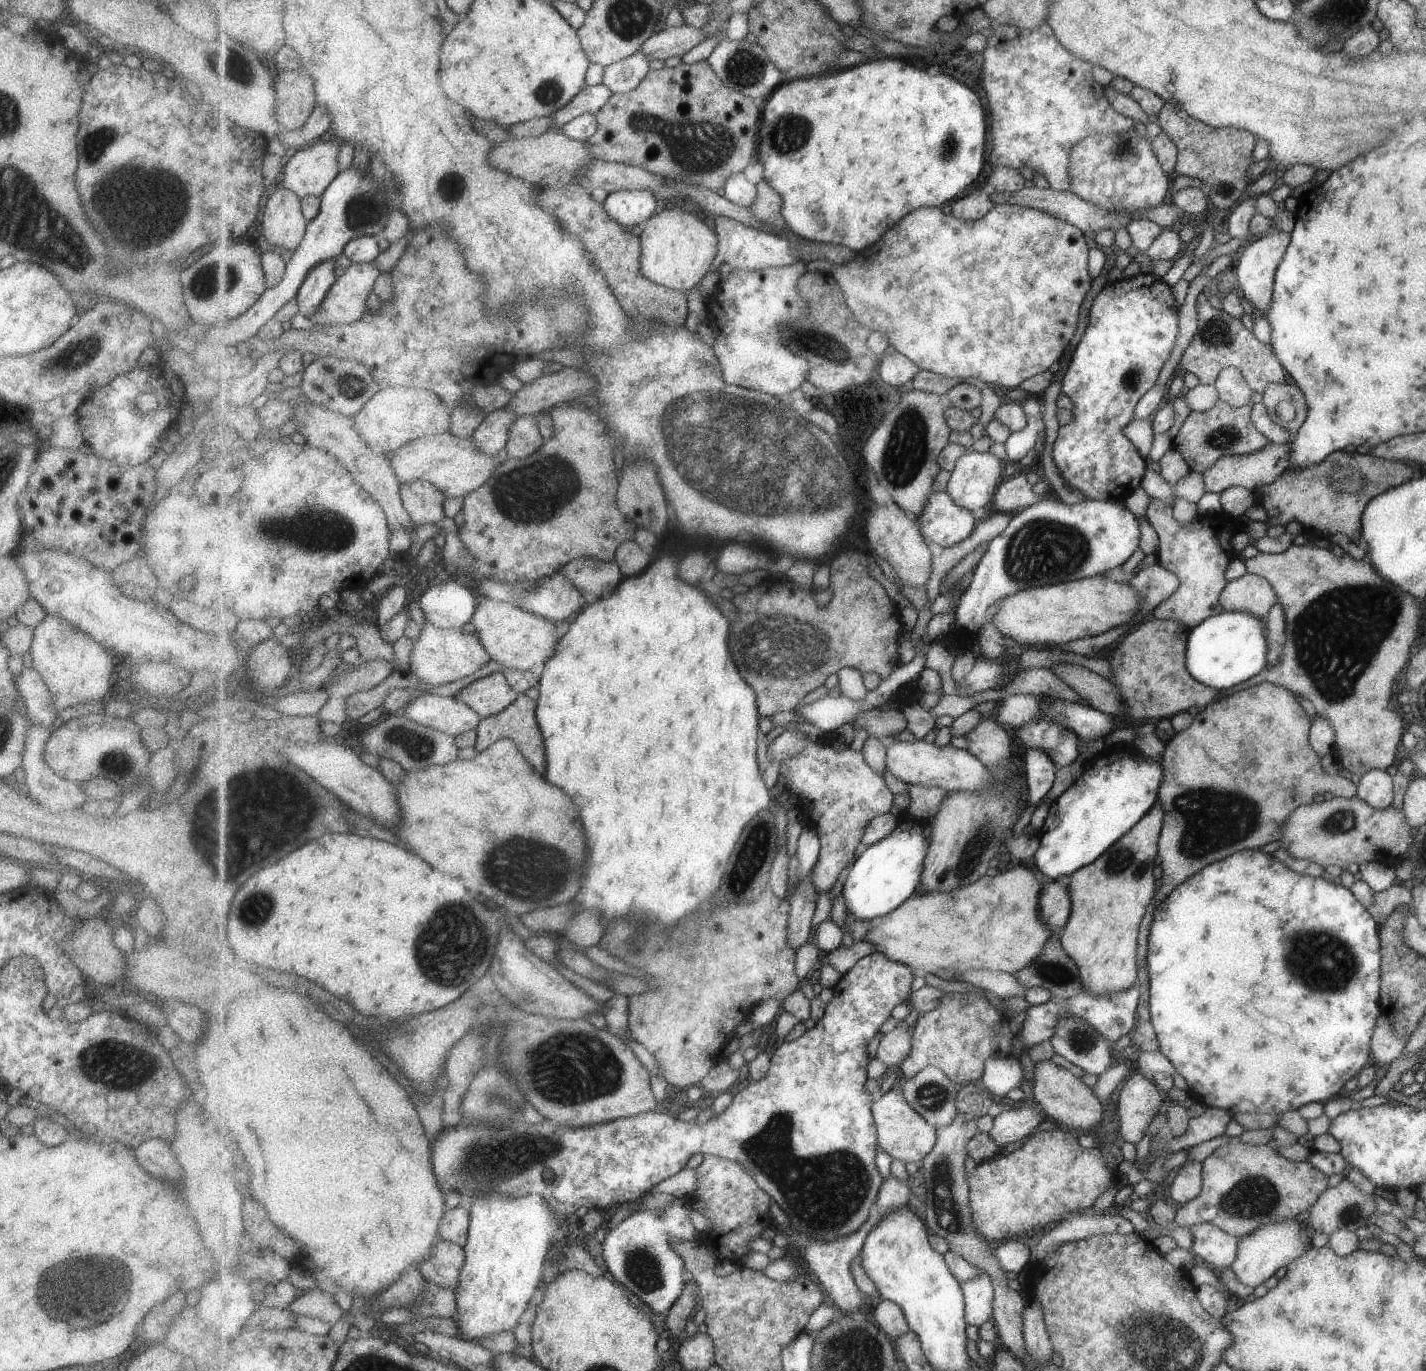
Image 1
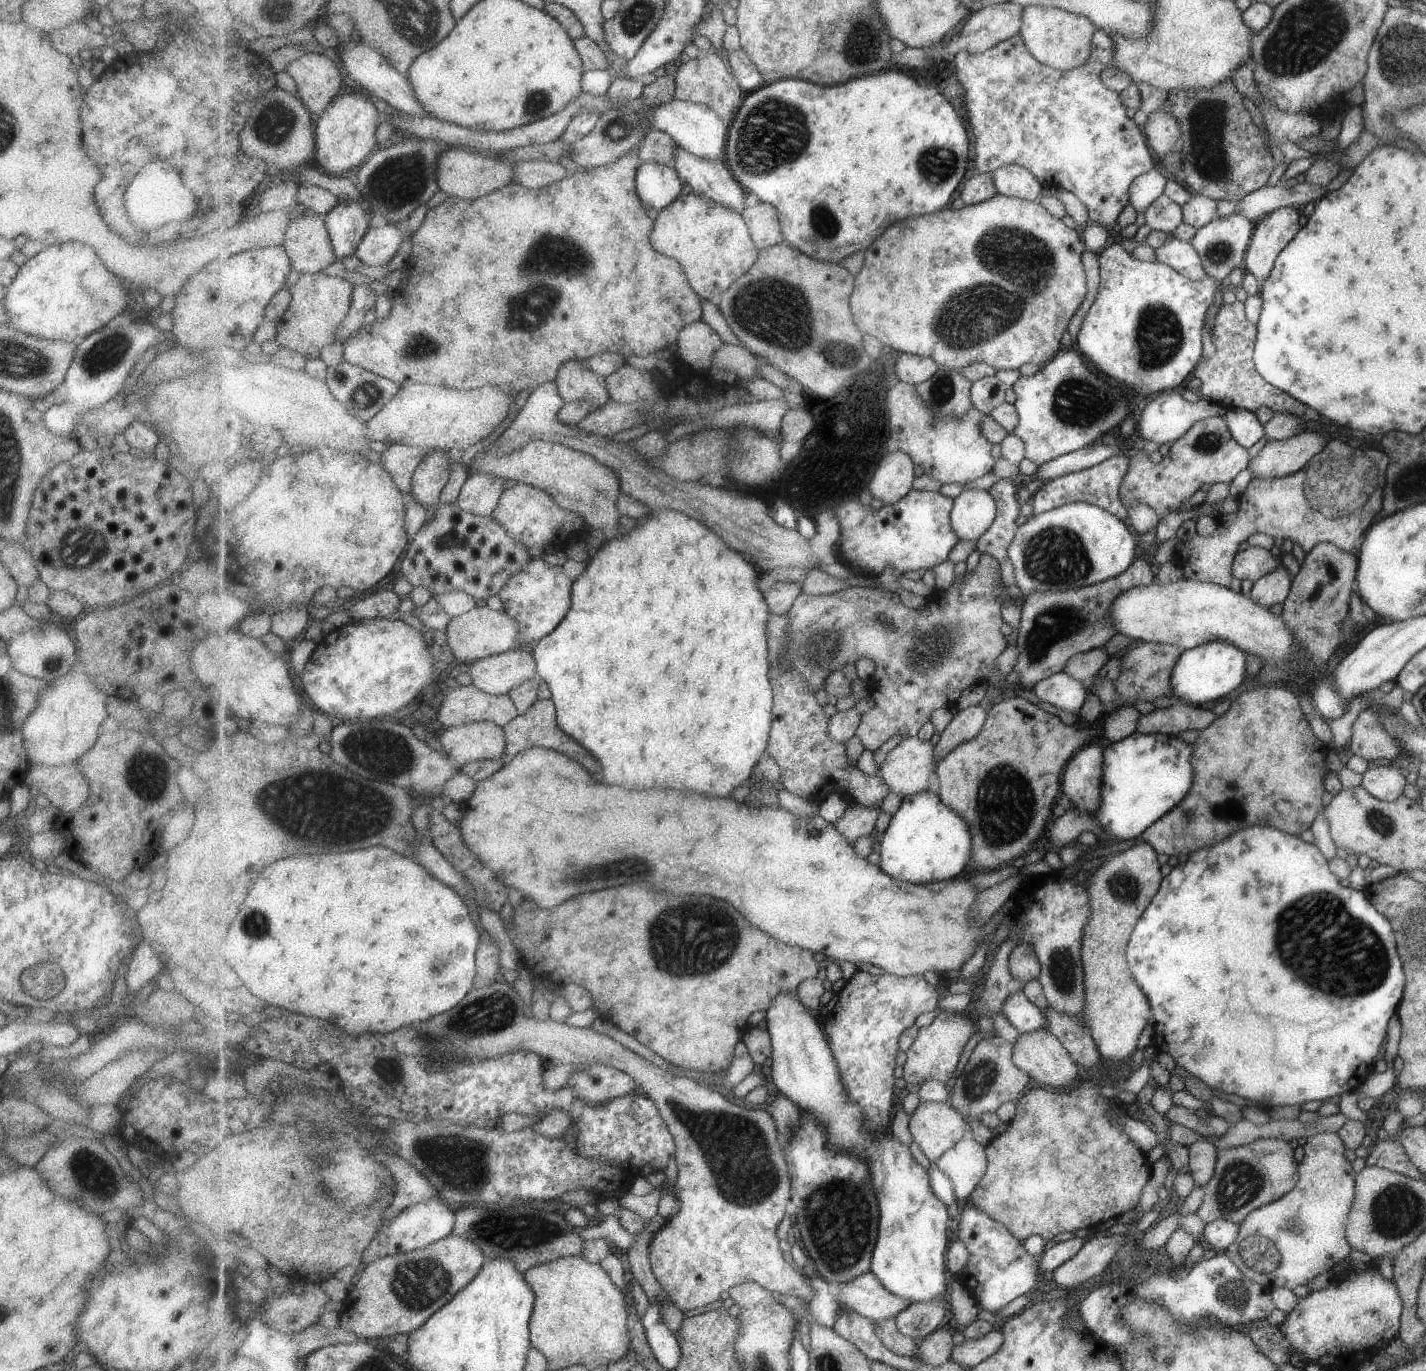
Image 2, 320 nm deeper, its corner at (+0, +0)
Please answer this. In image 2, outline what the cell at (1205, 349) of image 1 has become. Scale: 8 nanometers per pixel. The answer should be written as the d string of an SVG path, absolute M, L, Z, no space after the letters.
M1240 301L1225 303L1219 307L1217 316L1210 334L1210 340L1215 346L1215 354L1208 360L1201 359L1193 371L1199 378L1201 385L1196 390L1200 397L1210 403L1217 403L1226 409L1240 408L1251 411L1257 407L1265 406L1273 412L1284 412L1306 420L1321 420L1321 416L1310 406L1295 400L1286 392L1279 390L1272 384L1265 382L1255 370L1252 359L1256 325L1247 320L1244 315L1244 304Z

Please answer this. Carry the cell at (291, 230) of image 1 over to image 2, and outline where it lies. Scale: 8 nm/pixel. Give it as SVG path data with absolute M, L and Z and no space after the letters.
M299 211L289 225L284 244L293 270L305 274L319 273L337 262L325 216Z

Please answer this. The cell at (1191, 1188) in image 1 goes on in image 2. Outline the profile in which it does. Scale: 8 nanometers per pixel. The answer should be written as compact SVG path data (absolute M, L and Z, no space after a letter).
M1197 1140L1188 1147L1189 1176L1193 1186L1204 1186L1212 1178L1216 1166L1216 1147L1207 1140Z

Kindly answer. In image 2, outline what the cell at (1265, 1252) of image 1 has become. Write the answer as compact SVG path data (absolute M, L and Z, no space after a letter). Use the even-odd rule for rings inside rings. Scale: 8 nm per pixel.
M1319 1132L1306 1138L1304 1154L1297 1166L1297 1184L1279 1199L1257 1207L1239 1223L1238 1236L1225 1250L1237 1268L1266 1290L1274 1287L1293 1289L1305 1285L1313 1276L1328 1272L1351 1252L1343 1220L1353 1200L1356 1173L1345 1160L1345 1148L1337 1133ZM1264 1248L1277 1252L1279 1264L1263 1267Z

